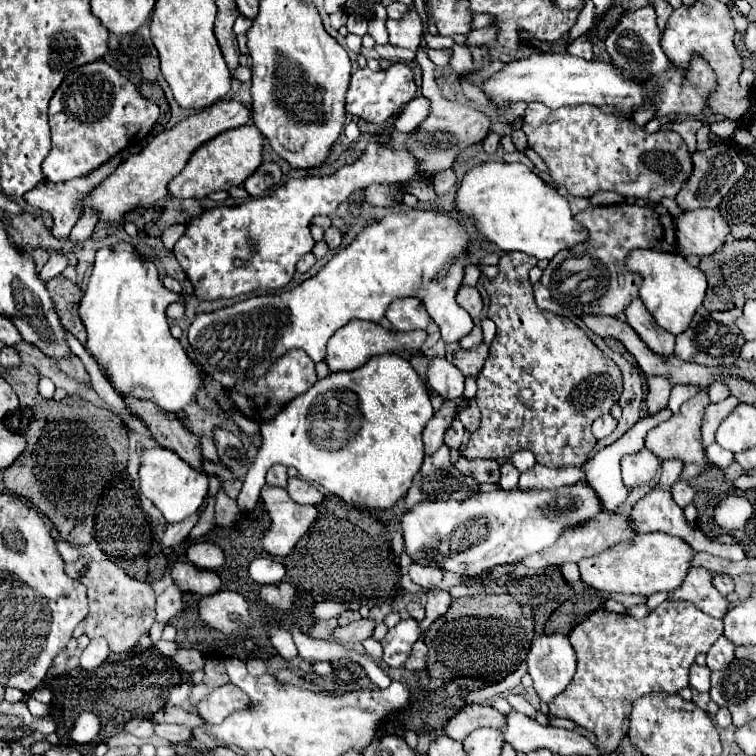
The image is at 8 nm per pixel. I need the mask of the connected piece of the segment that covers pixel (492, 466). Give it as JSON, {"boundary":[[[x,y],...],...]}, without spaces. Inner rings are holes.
{"boundary":[[[464,456],[458,458],[458,462],[454,464],[458,472],[476,478],[478,482],[486,482],[486,484],[498,484],[500,478],[500,464],[496,460],[468,460]]]}

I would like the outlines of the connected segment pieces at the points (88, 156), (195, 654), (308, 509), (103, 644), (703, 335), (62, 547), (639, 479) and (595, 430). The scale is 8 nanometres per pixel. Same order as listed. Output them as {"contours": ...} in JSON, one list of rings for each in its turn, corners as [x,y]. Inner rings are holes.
{"contours":[[[[104,60],[82,66],[66,76],[50,100],[52,150],[42,162],[44,178],[50,182],[68,182],[86,176],[126,146],[146,138],[156,120],[158,106],[142,98],[136,86],[120,76],[116,68]]],[[[178,650],[178,654],[174,656],[174,662],[178,662],[186,672],[194,674],[196,670],[202,670],[206,664],[206,656],[200,654],[198,650]]],[[[264,486],[262,500],[272,520],[270,530],[262,536],[262,546],[270,554],[286,556],[294,548],[296,540],[314,524],[318,512],[314,506],[294,502],[284,488]]],[[[94,638],[88,648],[82,652],[80,656],[80,666],[84,670],[94,670],[98,668],[110,654],[110,648],[108,648],[108,640],[106,638]]],[[[700,308],[694,314],[692,324],[684,330],[684,334],[676,336],[674,354],[686,362],[696,362],[704,366],[732,366],[738,360],[742,344],[744,344],[744,338],[740,330],[736,330],[736,324],[734,324],[734,318],[738,318],[740,314],[742,314],[740,310],[706,312],[704,308]]],[[[58,542],[58,552],[60,552],[60,556],[62,556],[62,560],[66,562],[66,564],[70,564],[70,562],[76,562],[78,560],[78,550],[72,546],[72,544],[68,544],[68,542]]],[[[646,448],[622,458],[622,478],[628,488],[652,486],[660,470],[660,460]]],[[[606,414],[606,416],[600,416],[600,418],[594,420],[594,424],[592,424],[592,434],[600,440],[600,438],[608,436],[614,428],[616,428],[616,420],[614,420],[610,414]]]]}

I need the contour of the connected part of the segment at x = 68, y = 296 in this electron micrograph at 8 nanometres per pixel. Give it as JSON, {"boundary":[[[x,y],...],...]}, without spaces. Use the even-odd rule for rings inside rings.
{"boundary":[[[56,276],[56,278],[48,280],[46,288],[50,292],[54,310],[60,318],[64,330],[72,332],[84,344],[86,334],[84,334],[84,326],[80,324],[80,316],[78,316],[78,304],[82,298],[82,290],[64,276]]]}

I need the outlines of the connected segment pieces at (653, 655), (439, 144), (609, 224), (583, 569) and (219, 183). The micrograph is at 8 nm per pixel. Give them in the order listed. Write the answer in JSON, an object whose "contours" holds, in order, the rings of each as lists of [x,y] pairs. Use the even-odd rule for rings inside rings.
{"contours":[[[[662,602],[644,620],[634,620],[628,614],[612,614],[600,610],[592,614],[586,622],[578,624],[568,636],[578,658],[578,668],[568,688],[548,704],[550,714],[574,720],[576,724],[594,732],[596,744],[602,750],[612,752],[616,750],[620,738],[628,732],[628,716],[632,710],[632,702],[650,692],[676,694],[678,690],[686,688],[690,664],[700,652],[708,652],[720,634],[722,634],[722,620],[704,614],[690,602]]],[[[420,46],[416,50],[416,62],[420,64],[422,68],[422,94],[432,102],[432,108],[430,108],[430,116],[426,118],[426,122],[420,124],[420,128],[416,128],[410,138],[408,138],[408,150],[422,162],[424,170],[428,170],[428,174],[438,174],[446,168],[450,168],[450,164],[454,162],[454,158],[468,146],[476,144],[476,142],[482,142],[490,130],[490,118],[468,106],[468,104],[454,104],[454,102],[448,102],[442,98],[440,94],[440,88],[436,86],[436,80],[434,80],[434,62],[428,58],[426,50]]],[[[612,204],[612,206],[588,206],[588,208],[584,210],[584,212],[580,212],[580,214],[576,214],[576,222],[578,222],[578,224],[580,224],[582,228],[586,228],[586,230],[588,230],[588,240],[584,240],[584,242],[580,242],[580,244],[576,244],[574,248],[568,248],[568,250],[562,250],[560,254],[556,254],[556,258],[552,258],[552,260],[550,260],[550,264],[548,264],[548,268],[544,270],[544,274],[542,274],[542,278],[538,280],[538,284],[534,284],[534,298],[536,298],[536,304],[538,304],[538,308],[540,308],[540,310],[546,310],[546,312],[554,312],[554,314],[560,314],[560,316],[574,316],[574,318],[578,318],[578,316],[584,316],[584,314],[594,314],[594,316],[622,316],[622,312],[626,310],[626,306],[628,306],[628,304],[630,304],[632,300],[636,300],[636,298],[638,298],[638,288],[640,288],[640,276],[636,276],[636,274],[628,274],[628,270],[624,270],[624,256],[626,256],[626,254],[628,254],[628,250],[632,250],[632,248],[656,248],[656,250],[664,250],[664,252],[676,252],[676,236],[674,236],[674,220],[672,220],[672,216],[668,216],[668,214],[664,214],[664,216],[660,216],[660,214],[656,214],[656,212],[652,212],[650,208],[642,208],[642,206],[636,206],[636,204],[634,204],[634,206],[628,206],[628,204]],[[568,258],[588,258],[588,268],[592,268],[592,270],[590,270],[590,276],[592,276],[592,278],[596,280],[596,288],[592,290],[592,294],[590,294],[590,298],[588,298],[588,294],[586,294],[586,298],[584,298],[584,300],[576,300],[576,298],[574,298],[574,292],[570,292],[570,294],[568,294],[568,292],[562,292],[562,290],[558,288],[558,282],[562,282],[562,280],[566,280],[568,276],[572,276],[572,272],[564,272],[564,274],[556,274],[556,272],[558,272],[558,268],[560,268],[560,264],[562,264],[564,260],[568,260]]],[[[654,532],[654,534],[640,534],[636,542],[614,546],[604,554],[584,558],[584,562],[578,562],[578,568],[580,568],[582,582],[596,590],[640,594],[648,598],[658,592],[678,590],[690,570],[690,562],[694,556],[696,550],[682,538]]],[[[256,126],[232,128],[198,146],[198,150],[192,152],[182,172],[168,184],[168,192],[180,200],[206,198],[216,190],[230,190],[234,186],[240,186],[260,166],[260,162],[262,162],[262,134],[256,130]]]]}

